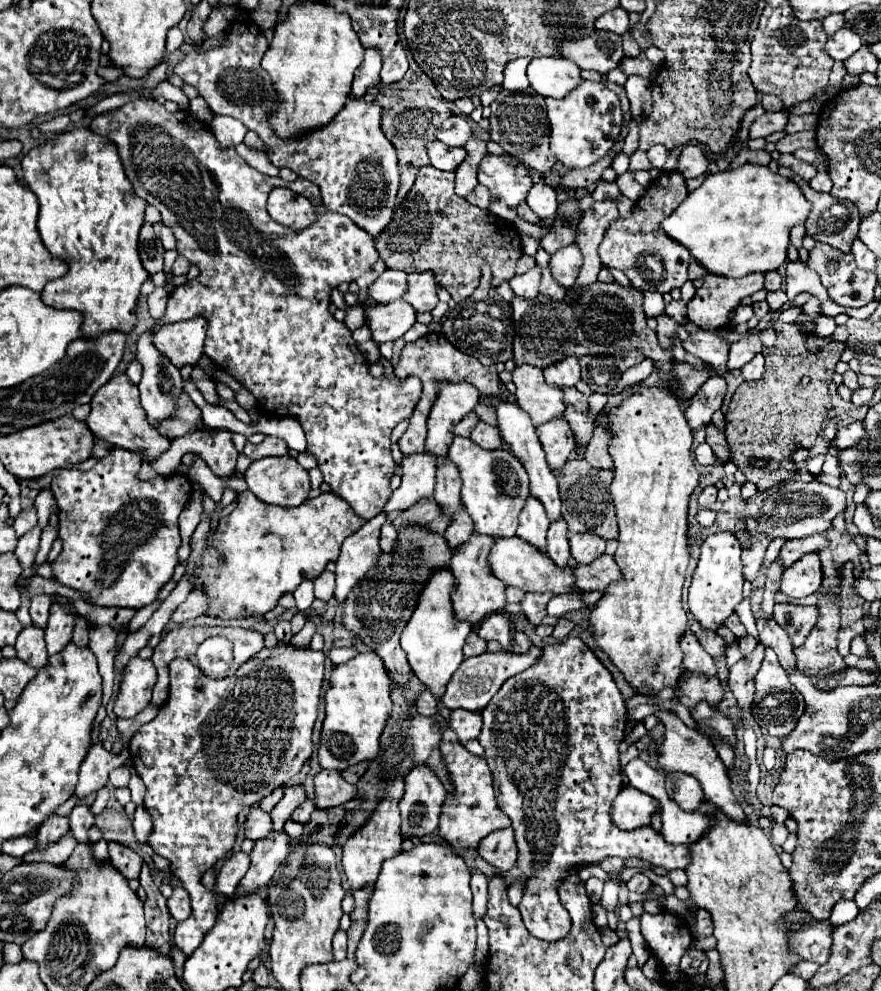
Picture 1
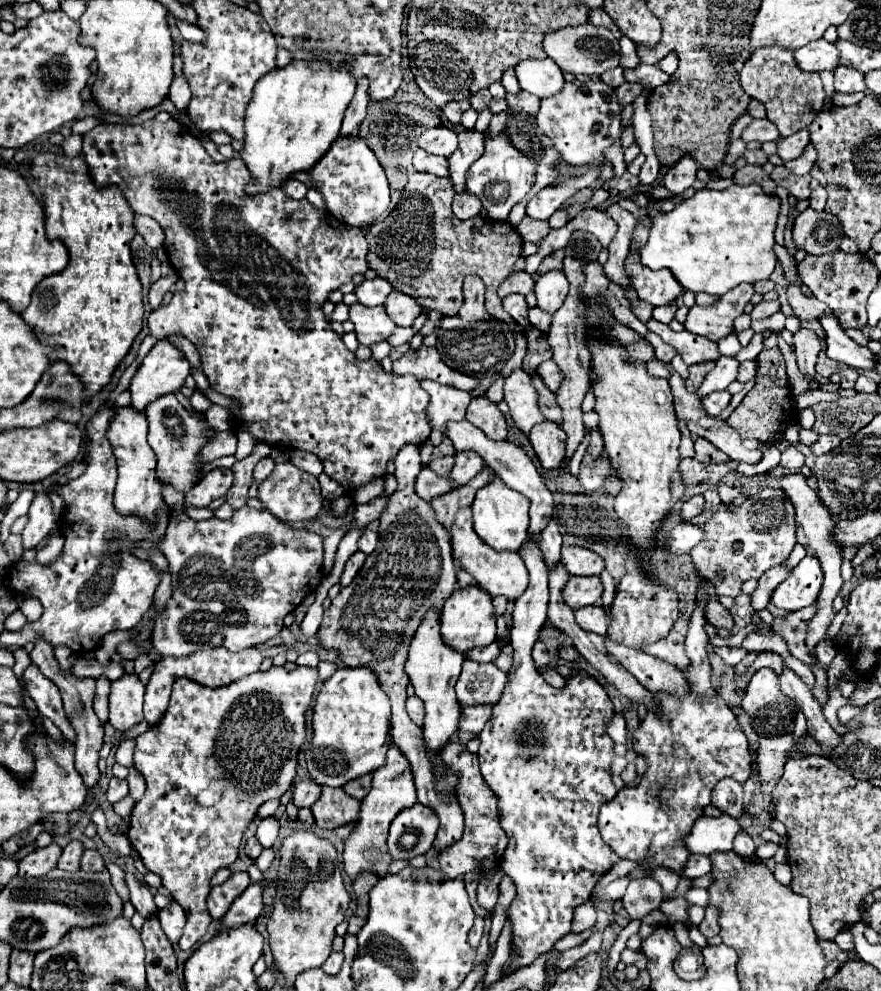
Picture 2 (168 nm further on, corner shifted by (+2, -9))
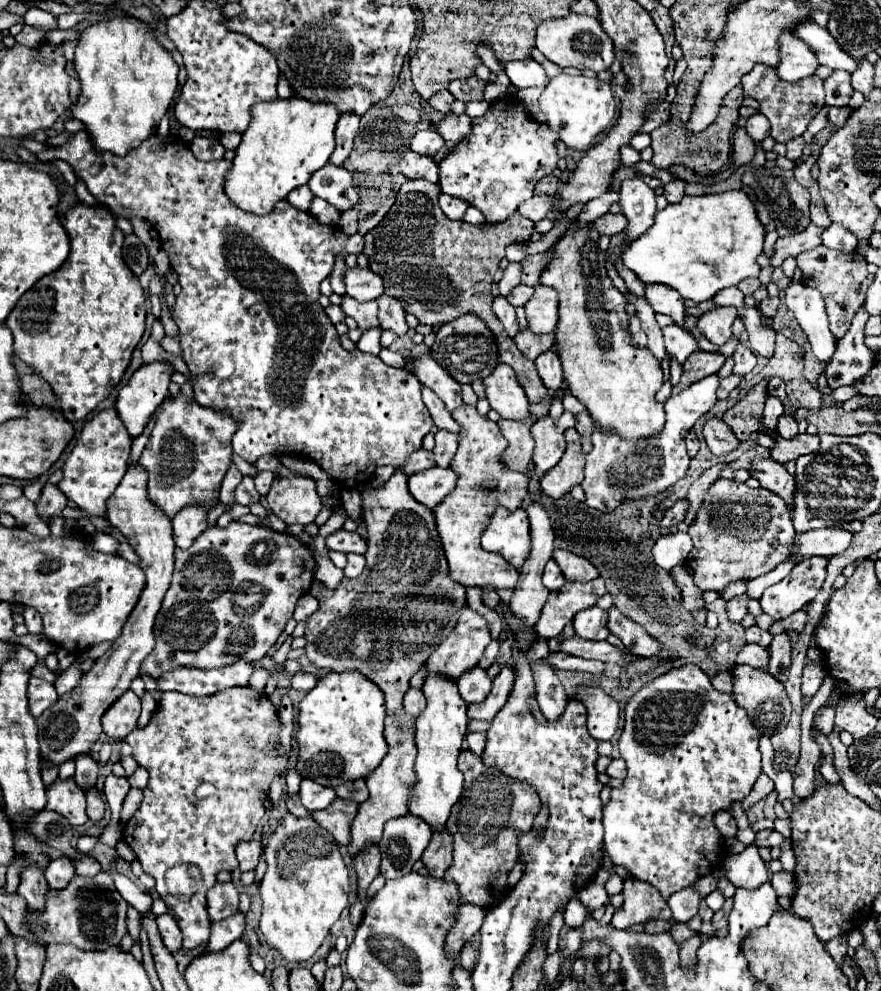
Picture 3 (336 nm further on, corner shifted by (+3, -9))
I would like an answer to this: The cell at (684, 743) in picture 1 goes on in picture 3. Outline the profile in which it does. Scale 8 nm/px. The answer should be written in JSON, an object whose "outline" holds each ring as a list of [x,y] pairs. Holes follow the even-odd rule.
{"outline":[[[749,844],[743,852],[729,856],[723,868],[725,868],[725,876],[735,888],[753,890],[767,880],[767,868],[755,844]]]}

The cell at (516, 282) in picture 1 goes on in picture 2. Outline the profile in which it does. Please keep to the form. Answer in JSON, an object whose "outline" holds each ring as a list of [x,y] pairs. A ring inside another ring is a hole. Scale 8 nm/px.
{"outline":[[[510,294],[502,300],[502,306],[504,310],[514,318],[516,324],[520,324],[522,328],[528,328],[528,306],[526,306],[526,300],[524,296],[520,294]]]}

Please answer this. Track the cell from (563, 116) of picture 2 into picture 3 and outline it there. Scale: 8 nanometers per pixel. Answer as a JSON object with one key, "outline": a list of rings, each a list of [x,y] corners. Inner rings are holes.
{"outline":[[[559,74],[557,78],[549,80],[539,98],[539,110],[545,114],[547,126],[559,134],[563,144],[577,152],[589,150],[595,144],[595,138],[603,130],[611,128],[617,118],[611,86],[601,82],[599,78],[587,78],[587,76]]]}

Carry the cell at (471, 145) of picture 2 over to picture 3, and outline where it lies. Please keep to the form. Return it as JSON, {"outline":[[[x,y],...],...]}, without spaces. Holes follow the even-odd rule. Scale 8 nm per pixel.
{"outline":[[[453,112],[447,114],[445,120],[437,126],[437,132],[445,138],[445,148],[435,154],[435,162],[441,162],[455,146],[459,146],[471,134],[471,130],[473,130],[473,126],[471,126],[471,118],[467,114],[461,114],[461,116],[457,116]]]}

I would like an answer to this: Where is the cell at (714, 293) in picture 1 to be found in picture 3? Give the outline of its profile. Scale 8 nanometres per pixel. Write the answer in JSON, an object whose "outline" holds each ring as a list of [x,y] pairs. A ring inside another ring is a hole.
{"outline":[[[725,306],[725,308],[713,308],[697,318],[697,328],[703,332],[703,336],[717,344],[723,346],[731,336],[731,326],[733,320],[737,318],[737,308],[735,306]]]}

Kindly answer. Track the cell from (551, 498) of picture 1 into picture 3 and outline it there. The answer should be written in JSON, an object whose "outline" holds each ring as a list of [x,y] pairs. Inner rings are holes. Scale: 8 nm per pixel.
{"outline":[[[551,558],[545,566],[545,572],[543,572],[543,584],[549,588],[549,590],[559,590],[563,584],[565,584],[565,576],[561,574],[561,568],[557,566],[557,562]]]}

